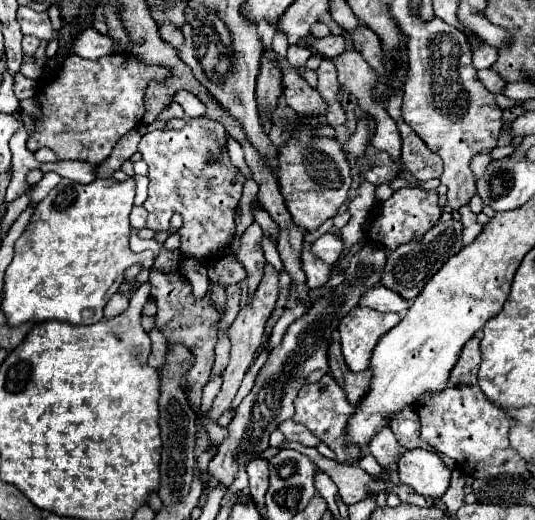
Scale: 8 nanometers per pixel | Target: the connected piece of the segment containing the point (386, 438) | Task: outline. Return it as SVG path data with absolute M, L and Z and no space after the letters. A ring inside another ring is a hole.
M383 428L371 442L369 442L369 452L375 456L375 460L387 468L389 464L397 462L403 456L403 448L397 444L395 434L389 428Z

